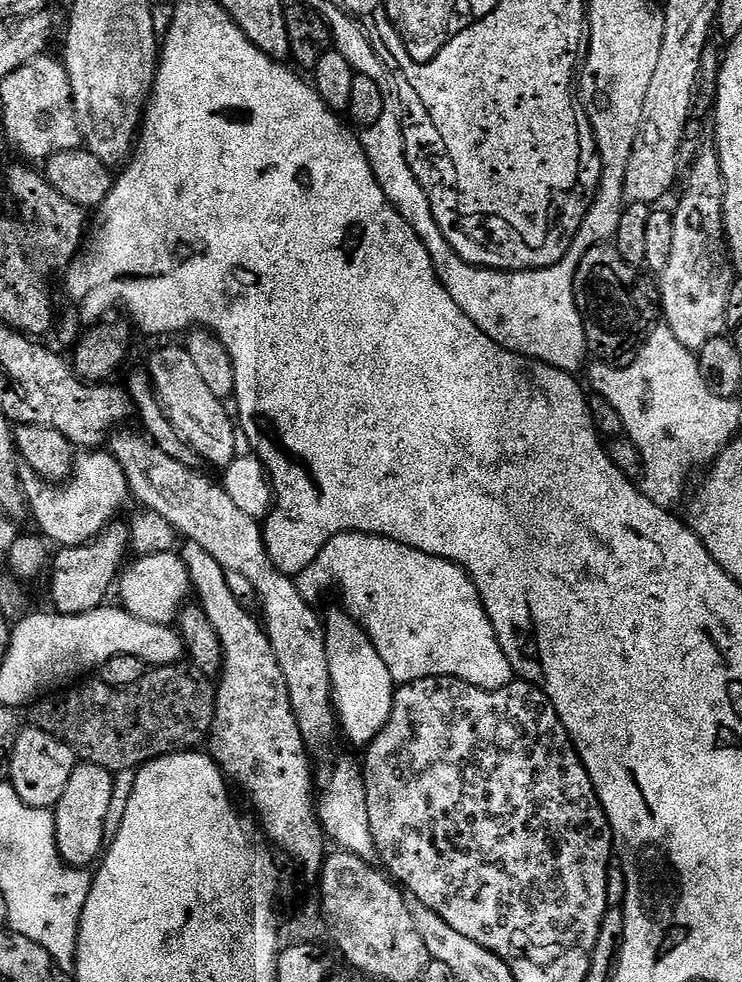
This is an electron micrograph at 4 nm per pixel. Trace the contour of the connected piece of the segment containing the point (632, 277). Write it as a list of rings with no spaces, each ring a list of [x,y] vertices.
[[[608,242],[590,249],[576,271],[576,304],[584,315],[588,347],[595,351],[597,348],[605,361],[631,361],[661,319],[659,287],[653,281],[651,284],[649,277],[640,271]]]

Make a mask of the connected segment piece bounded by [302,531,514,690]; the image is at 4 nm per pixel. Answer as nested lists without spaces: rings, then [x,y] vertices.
[[[343,532],[338,534],[320,551],[318,558],[302,573],[305,593],[320,592],[331,584],[340,584],[347,611],[374,642],[382,662],[390,670],[392,679],[403,686],[431,676],[453,676],[469,680],[479,688],[506,688],[514,680],[514,669],[487,609],[481,600],[481,592],[472,576],[459,563],[422,549],[404,544],[389,536],[371,532]]]

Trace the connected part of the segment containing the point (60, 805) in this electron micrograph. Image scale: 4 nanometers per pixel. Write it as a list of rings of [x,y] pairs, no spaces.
[[[77,763],[74,774],[66,786],[66,794],[62,794],[62,798],[54,805],[57,839],[61,851],[69,861],[76,864],[83,864],[82,862],[92,859],[95,861],[105,851],[106,837],[109,835],[108,815],[112,812],[112,799],[116,796],[116,784],[112,781],[113,773],[101,764],[87,763]]]

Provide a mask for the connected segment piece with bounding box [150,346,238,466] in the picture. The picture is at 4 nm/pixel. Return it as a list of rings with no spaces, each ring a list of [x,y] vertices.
[[[187,347],[162,349],[160,357],[152,364],[150,380],[157,395],[162,397],[166,408],[166,403],[168,403],[169,410],[167,408],[167,411],[170,413],[171,419],[177,425],[184,424],[182,432],[187,443],[203,459],[205,456],[212,463],[221,464],[221,466],[236,459],[238,455],[236,428],[232,425],[227,410],[224,409],[226,408],[225,401],[220,400],[215,396],[214,391],[210,390],[210,386],[199,373],[198,366],[194,364],[194,358]]]

